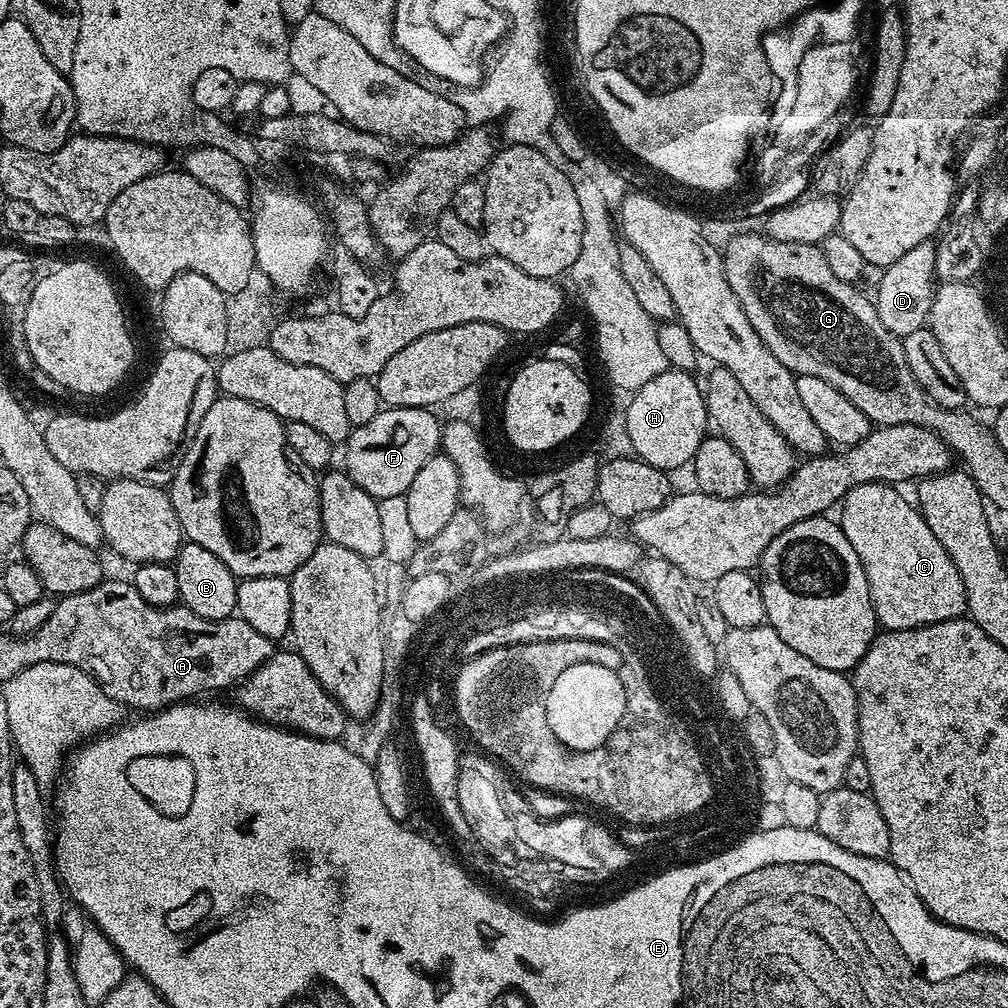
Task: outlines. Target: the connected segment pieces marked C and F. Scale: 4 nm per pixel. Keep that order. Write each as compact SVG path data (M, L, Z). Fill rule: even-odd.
M859 484L844 495L839 509L839 526L846 534L846 542L854 546L854 554L858 554L858 562L862 562L862 570L870 586L876 623L881 629L897 632L926 628L930 624L947 620L959 620L965 615L968 599L962 578L958 574L958 566L954 566L950 554L942 550L942 542L934 538L934 530L930 530L930 526L920 515L919 507L911 499L908 501L900 491L899 487L891 484Z
M385 407L370 422L353 427L343 449L343 467L349 478L377 502L408 493L418 470L422 470L431 456L437 455L442 444L442 424L436 421L434 413L426 408Z

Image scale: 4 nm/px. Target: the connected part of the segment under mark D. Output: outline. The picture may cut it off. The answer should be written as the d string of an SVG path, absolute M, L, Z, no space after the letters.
M932 240L918 243L909 253L902 254L897 262L885 268L882 281L874 289L874 303L878 318L895 336L909 336L915 330L925 327L929 310L932 309L934 283L936 278L936 244Z

